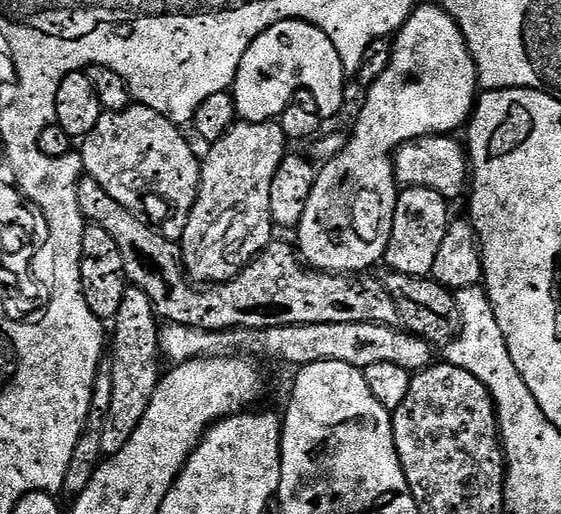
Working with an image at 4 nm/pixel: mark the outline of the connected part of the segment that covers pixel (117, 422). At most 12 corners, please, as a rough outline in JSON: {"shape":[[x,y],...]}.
{"shape":[[125,287],[100,451],[122,450],[162,375],[158,317]]}

